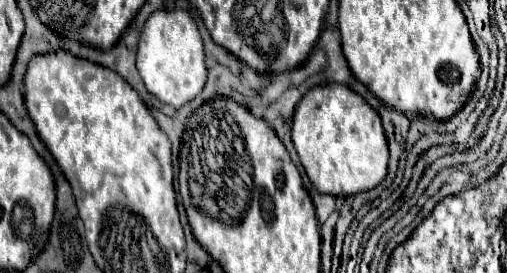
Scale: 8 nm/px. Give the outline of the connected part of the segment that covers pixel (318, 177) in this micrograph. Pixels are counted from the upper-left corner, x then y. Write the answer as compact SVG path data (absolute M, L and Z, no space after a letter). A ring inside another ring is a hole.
M340 83L310 89L296 107L292 141L312 185L324 195L356 195L374 189L388 171L388 143L380 115Z

